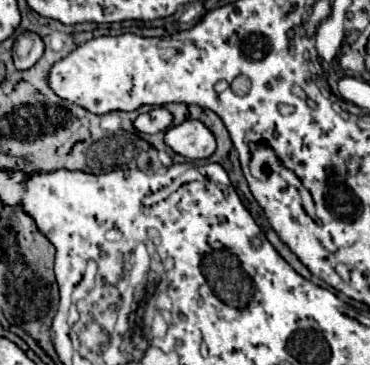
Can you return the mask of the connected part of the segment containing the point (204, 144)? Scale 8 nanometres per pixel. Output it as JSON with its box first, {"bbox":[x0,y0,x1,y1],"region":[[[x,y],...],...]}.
{"bbox":[164,120,216,160],"region":[[[186,120],[178,126],[170,126],[164,134],[164,144],[190,160],[208,158],[216,150],[214,134],[200,120]]]}

